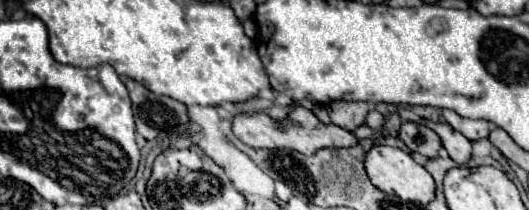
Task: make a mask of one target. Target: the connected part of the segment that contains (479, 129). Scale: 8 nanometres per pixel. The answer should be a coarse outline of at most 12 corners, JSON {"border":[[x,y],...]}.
{"border":[[451,109],[443,117],[469,141],[485,139],[491,133],[489,121],[465,119]]}

